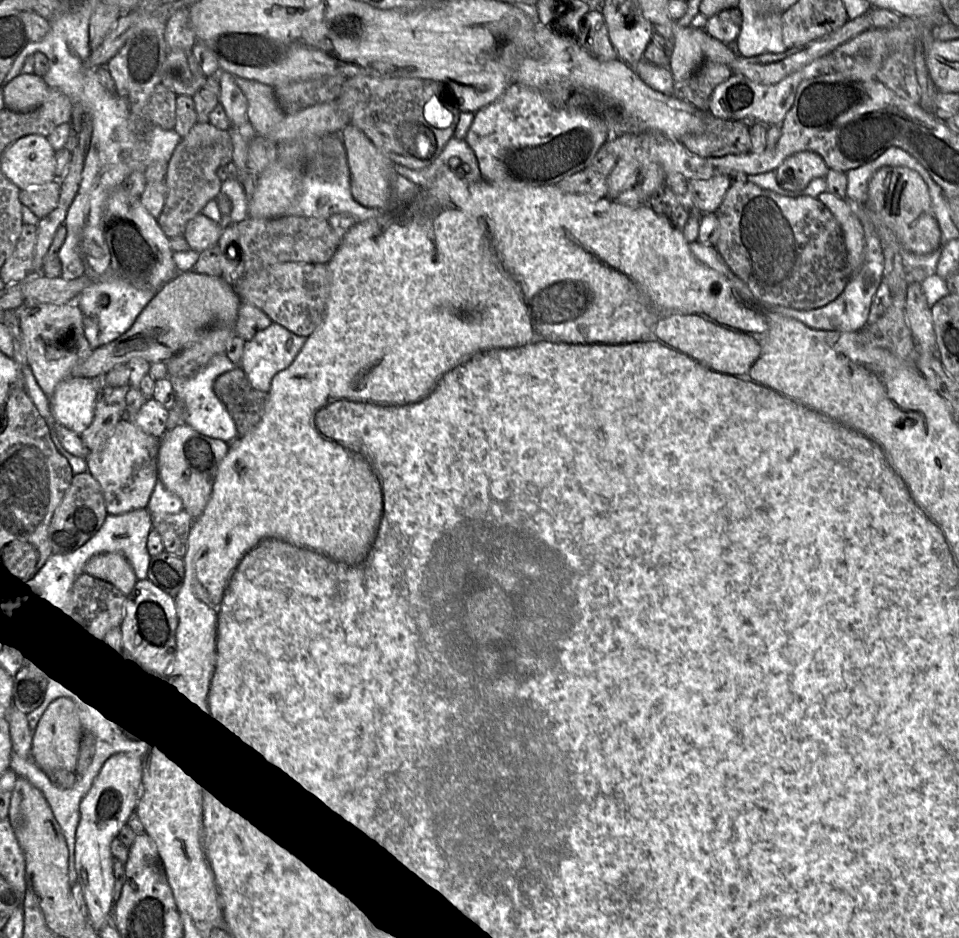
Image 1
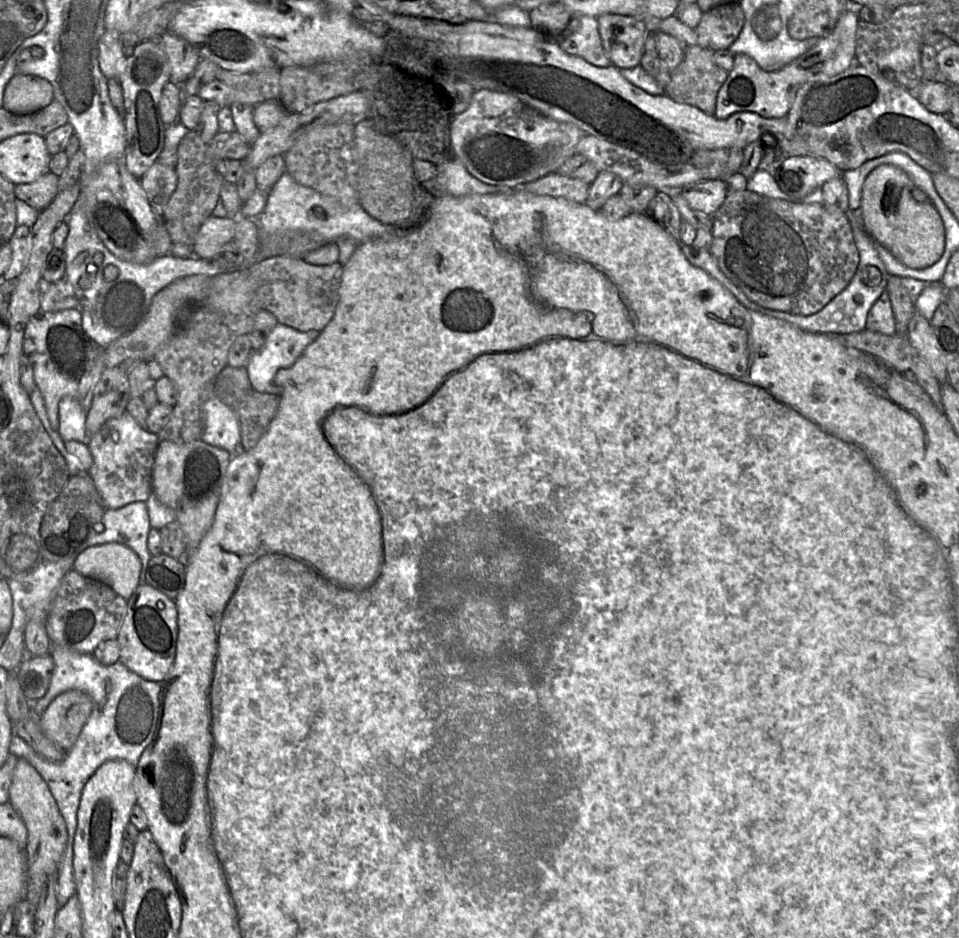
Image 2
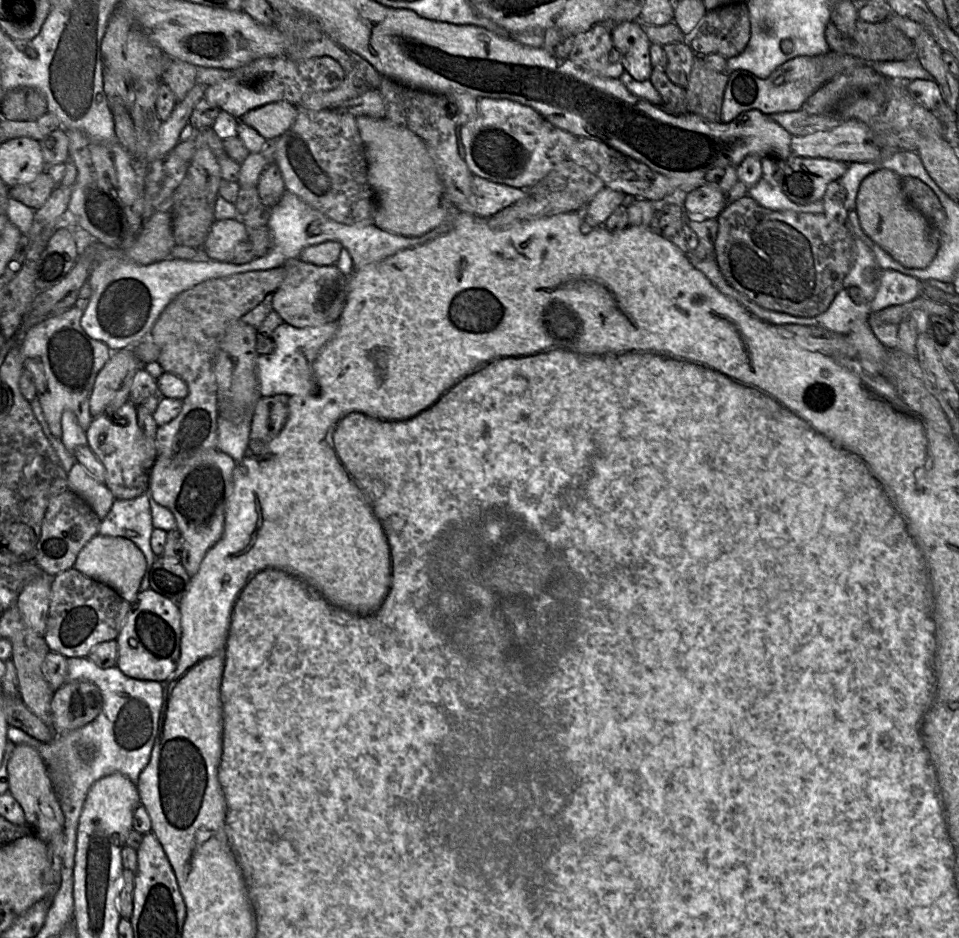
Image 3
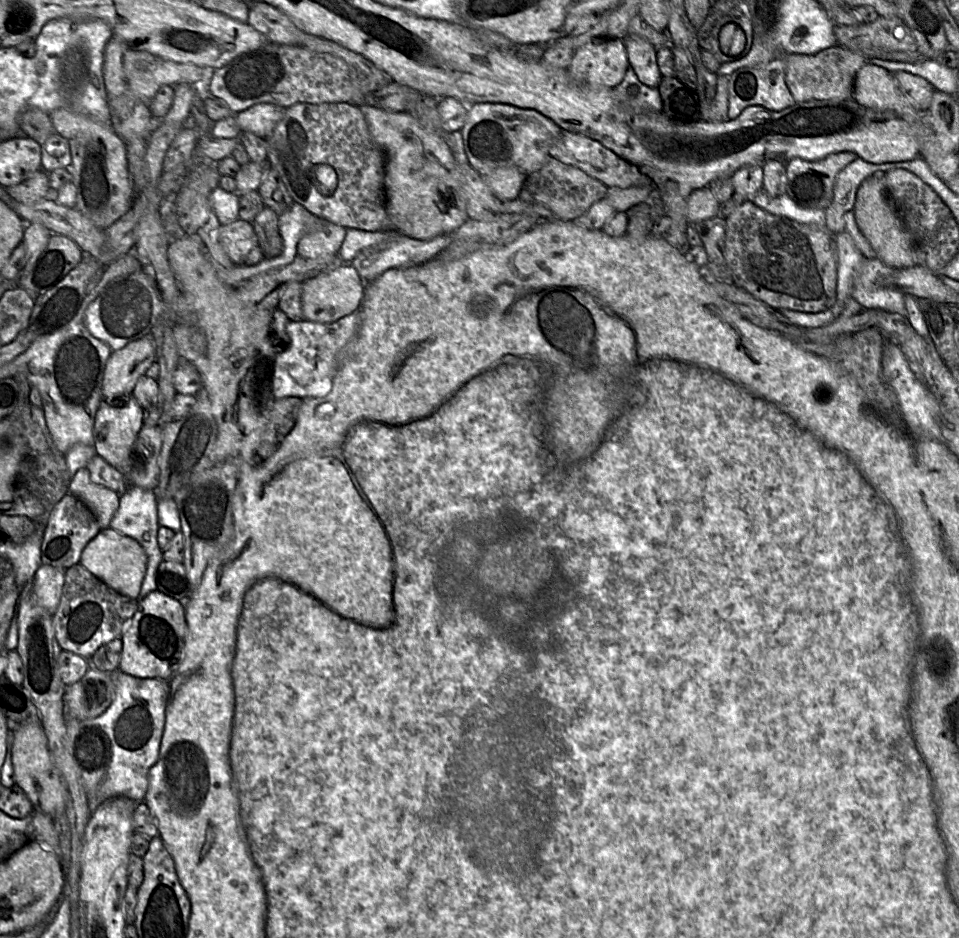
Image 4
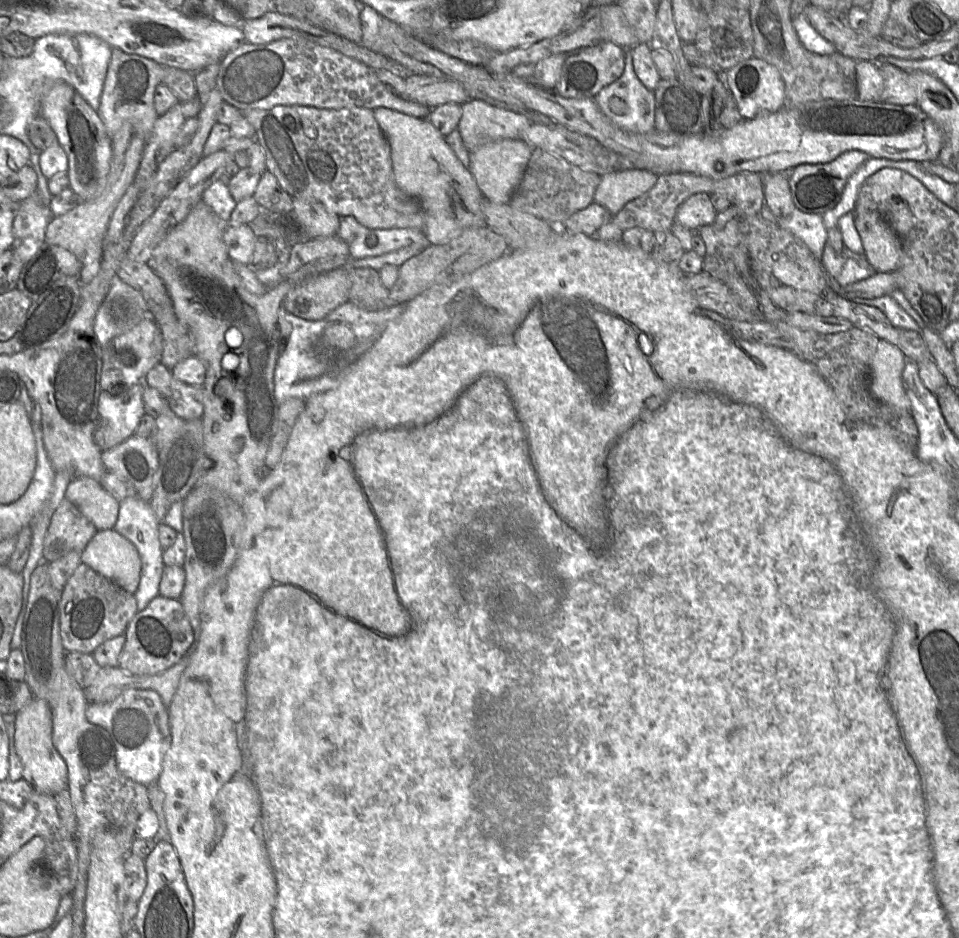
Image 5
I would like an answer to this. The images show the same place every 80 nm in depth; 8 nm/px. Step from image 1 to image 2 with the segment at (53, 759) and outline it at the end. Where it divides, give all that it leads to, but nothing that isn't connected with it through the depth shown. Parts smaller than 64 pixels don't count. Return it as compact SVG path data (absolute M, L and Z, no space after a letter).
M72 689L56 696L39 718L43 733L65 751L72 748L94 708L87 693Z

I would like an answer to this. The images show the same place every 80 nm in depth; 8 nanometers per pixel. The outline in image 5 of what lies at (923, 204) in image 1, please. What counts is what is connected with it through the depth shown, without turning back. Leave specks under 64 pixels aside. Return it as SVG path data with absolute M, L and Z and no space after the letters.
M853 211L855 226L865 250L865 258L876 272L897 270L902 260L902 244L891 226L876 211Z

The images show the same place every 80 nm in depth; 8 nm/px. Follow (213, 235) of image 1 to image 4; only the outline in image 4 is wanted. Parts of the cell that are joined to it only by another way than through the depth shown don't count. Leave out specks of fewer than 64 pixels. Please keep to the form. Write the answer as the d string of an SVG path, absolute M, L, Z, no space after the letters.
M241 219L222 225L219 240L227 257L236 265L244 265L244 259L257 245L256 233L251 223Z

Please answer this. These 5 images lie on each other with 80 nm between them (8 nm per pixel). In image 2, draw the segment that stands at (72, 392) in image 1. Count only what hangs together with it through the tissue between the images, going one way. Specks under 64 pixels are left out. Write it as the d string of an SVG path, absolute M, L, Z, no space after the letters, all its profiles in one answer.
M64 397L59 402L59 433L63 441L78 441L88 444L86 411L73 397Z

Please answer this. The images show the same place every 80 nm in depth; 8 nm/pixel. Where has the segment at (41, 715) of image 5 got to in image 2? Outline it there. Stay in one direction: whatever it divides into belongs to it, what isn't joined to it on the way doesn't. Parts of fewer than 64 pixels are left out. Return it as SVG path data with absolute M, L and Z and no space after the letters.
M19 758L16 762L9 795L9 803L18 812L28 831L27 886L24 899L31 905L37 905L47 877L57 872L61 863L67 844L66 823L48 784L26 759Z

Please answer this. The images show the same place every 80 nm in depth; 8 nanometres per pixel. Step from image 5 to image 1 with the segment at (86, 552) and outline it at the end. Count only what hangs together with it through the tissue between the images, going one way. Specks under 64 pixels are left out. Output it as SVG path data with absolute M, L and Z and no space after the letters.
M101 553L91 557L83 573L112 584L125 596L131 593L138 581L131 564L119 553Z

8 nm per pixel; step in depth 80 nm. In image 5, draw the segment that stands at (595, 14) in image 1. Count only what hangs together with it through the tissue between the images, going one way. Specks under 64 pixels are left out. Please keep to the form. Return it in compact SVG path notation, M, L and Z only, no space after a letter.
M600 41L584 47L565 59L554 89L565 98L594 98L603 87L622 75L625 67L624 59L623 48L610 41Z

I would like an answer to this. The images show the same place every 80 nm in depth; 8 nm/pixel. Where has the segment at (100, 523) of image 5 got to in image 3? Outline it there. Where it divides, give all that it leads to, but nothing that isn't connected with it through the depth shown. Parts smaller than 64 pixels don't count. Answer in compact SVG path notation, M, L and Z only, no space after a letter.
M76 462L68 473L69 488L80 495L103 520L111 510L115 497L108 487L93 477L88 470Z

